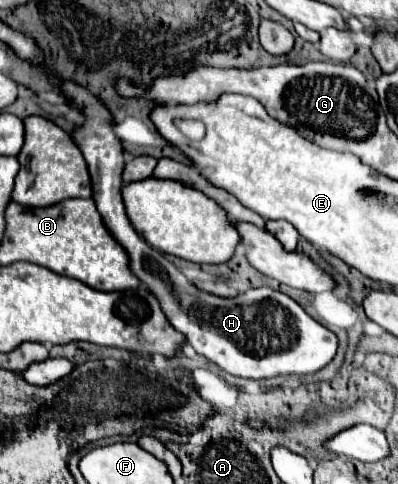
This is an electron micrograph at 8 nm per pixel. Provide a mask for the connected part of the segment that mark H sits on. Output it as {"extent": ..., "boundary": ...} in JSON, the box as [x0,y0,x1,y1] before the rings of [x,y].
{"extent":[54,81,338,379],"boundary":[[[54,81],[58,83],[64,93],[76,103],[76,107],[80,107],[86,113],[86,123],[76,129],[74,133],[74,141],[80,147],[86,163],[88,163],[88,171],[92,177],[92,199],[98,207],[98,213],[102,215],[102,221],[106,225],[106,229],[116,237],[116,241],[124,247],[124,251],[128,253],[130,259],[130,271],[140,279],[140,283],[144,283],[146,287],[150,287],[150,291],[154,293],[154,297],[158,297],[164,315],[168,317],[168,321],[172,323],[172,327],[176,331],[180,331],[186,341],[196,349],[196,353],[204,355],[206,359],[214,361],[216,365],[220,365],[224,371],[238,375],[238,377],[250,377],[250,379],[264,379],[264,377],[278,377],[278,375],[306,375],[306,373],[314,373],[318,369],[322,369],[326,363],[332,361],[332,357],[336,355],[336,347],[338,347],[338,339],[332,331],[328,331],[326,327],[322,327],[318,321],[314,321],[294,299],[290,299],[288,295],[274,291],[270,287],[258,287],[258,289],[250,289],[248,293],[236,295],[236,297],[218,297],[218,295],[210,295],[202,289],[198,289],[190,279],[186,279],[168,259],[164,259],[164,255],[156,249],[152,249],[144,239],[140,239],[136,235],[136,231],[132,229],[126,213],[124,213],[124,203],[122,203],[122,169],[124,169],[124,157],[122,157],[122,145],[120,139],[114,135],[112,131],[112,117],[108,121],[106,113],[102,113],[98,109],[104,107],[96,97],[92,97],[90,93],[86,93],[86,89],[74,85],[74,83],[62,83],[62,81]]]}

